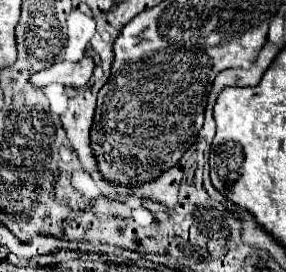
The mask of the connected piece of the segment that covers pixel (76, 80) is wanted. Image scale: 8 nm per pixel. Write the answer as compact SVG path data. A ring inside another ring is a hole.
M81 59L77 63L61 61L49 69L41 69L39 73L31 75L29 83L43 89L49 83L59 83L63 87L83 87L89 77L93 75L93 59Z

